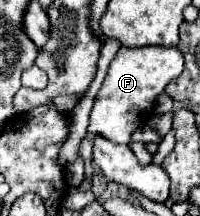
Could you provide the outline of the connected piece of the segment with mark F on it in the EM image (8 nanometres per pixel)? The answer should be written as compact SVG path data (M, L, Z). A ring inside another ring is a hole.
M121 47L113 57L103 87L95 97L95 105L91 111L91 123L87 127L87 135L81 141L79 155L83 153L85 161L85 179L93 177L92 147L95 137L105 137L111 143L127 145L135 129L139 129L145 119L153 113L155 97L165 89L165 85L177 79L183 71L183 55L177 47Z

